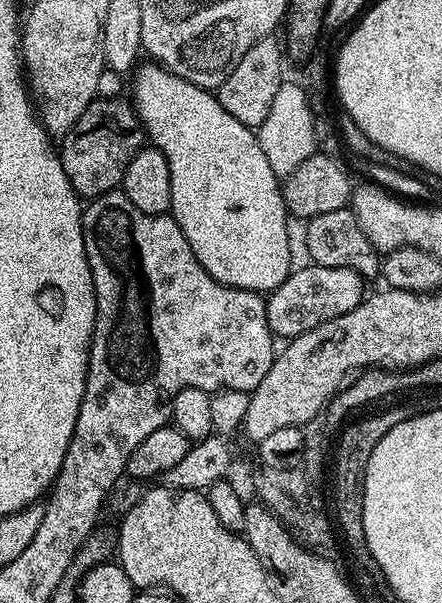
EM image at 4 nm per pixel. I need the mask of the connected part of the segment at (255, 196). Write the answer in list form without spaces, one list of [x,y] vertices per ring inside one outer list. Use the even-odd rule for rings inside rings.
[[[145,62],[139,68],[132,73],[131,103],[141,119],[148,143],[159,149],[169,163],[169,206],[173,221],[183,230],[195,258],[211,278],[232,288],[271,293],[291,273],[285,221],[287,209],[282,185],[259,146],[256,131],[232,117],[210,89],[187,82],[156,62]]]

